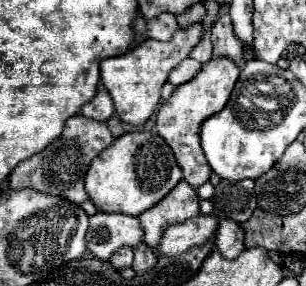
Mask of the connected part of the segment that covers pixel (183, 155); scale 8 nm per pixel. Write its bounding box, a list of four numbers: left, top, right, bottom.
[156,58,240,188]

